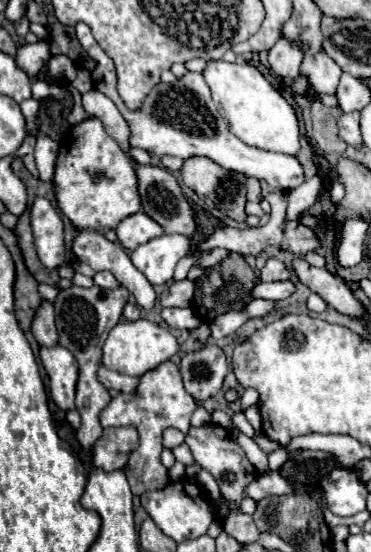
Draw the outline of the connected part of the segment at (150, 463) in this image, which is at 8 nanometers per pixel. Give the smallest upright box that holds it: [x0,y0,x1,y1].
[100,361,198,495]

